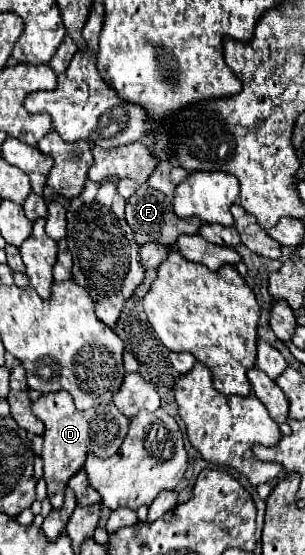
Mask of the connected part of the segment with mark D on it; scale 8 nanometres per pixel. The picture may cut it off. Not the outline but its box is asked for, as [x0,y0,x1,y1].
[32,390,128,510]

